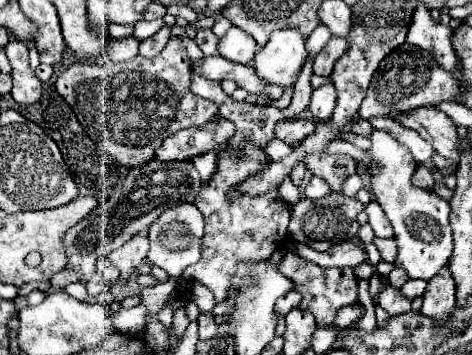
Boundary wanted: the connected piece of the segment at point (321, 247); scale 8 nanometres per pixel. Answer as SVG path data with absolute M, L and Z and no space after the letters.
M329 193L317 201L313 199L301 199L295 205L295 213L297 217L291 217L289 223L289 235L303 245L309 245L317 251L327 251L331 245L337 245L341 241L349 241L353 237L357 237L359 231L359 223L357 223L357 213L363 211L365 207L351 197L345 197L343 193Z

